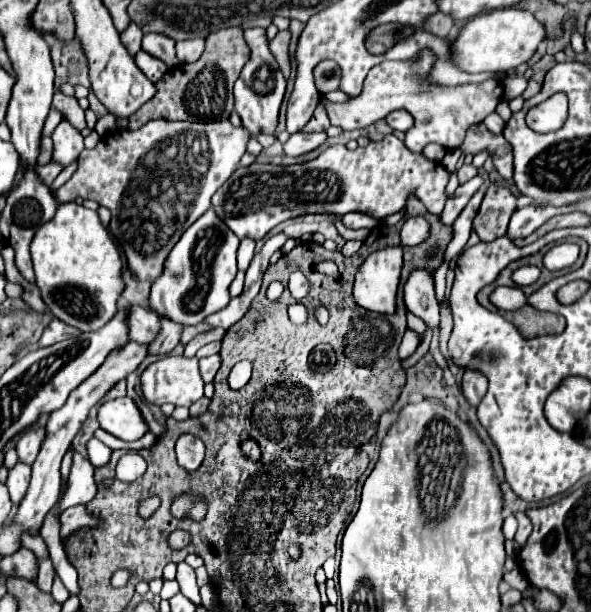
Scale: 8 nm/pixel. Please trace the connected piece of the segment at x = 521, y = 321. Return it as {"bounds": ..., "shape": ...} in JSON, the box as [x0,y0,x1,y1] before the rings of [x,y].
{"bounds":[499,306,565,338],"shape":[[[523,306],[517,312],[499,312],[503,318],[513,322],[521,336],[535,338],[535,336],[555,336],[565,330],[565,318],[557,314],[541,314],[533,306]]]}

